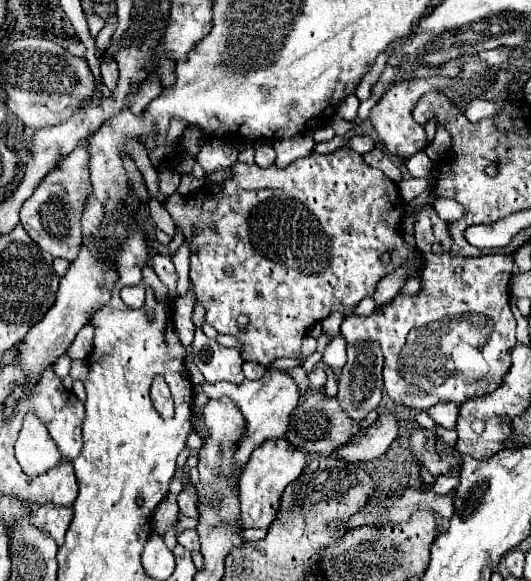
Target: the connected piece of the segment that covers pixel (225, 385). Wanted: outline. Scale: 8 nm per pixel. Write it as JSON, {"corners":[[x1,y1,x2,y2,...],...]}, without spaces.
{"corners":[[269,368,263,378,259,380,245,380,243,384,231,384,231,382,217,382,217,384,201,384,195,388,195,392,205,392,209,398,223,398,223,396,229,396,241,410,245,422,247,422,247,428,245,428,245,436,239,440,237,444,237,454,235,454,235,460,237,460,237,470,233,474,233,482,237,482,239,474,241,474,241,468,243,464,249,460,251,452,261,446,265,440,273,438,273,436,279,436,283,438,287,428,289,428,289,416,291,412,295,410,297,402,299,402,299,388,295,384,295,380,287,374,287,370,277,370,277,368]]}

